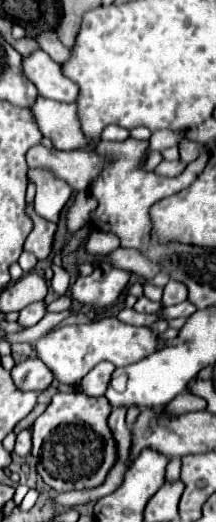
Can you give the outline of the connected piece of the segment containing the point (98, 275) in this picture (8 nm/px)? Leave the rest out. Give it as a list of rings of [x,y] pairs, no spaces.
[[[103,259],[93,261],[93,267],[95,269],[91,275],[85,279],[75,279],[71,285],[73,299],[85,305],[111,305],[127,287],[129,273],[113,267]]]

